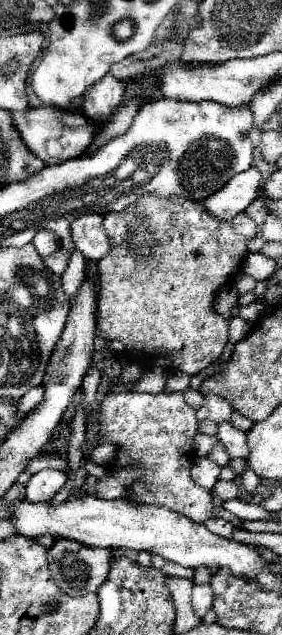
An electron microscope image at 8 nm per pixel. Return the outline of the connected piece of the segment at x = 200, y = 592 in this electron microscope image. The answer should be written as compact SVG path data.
M195 584L193 586L193 598L191 598L193 610L203 618L213 608L213 590L209 584Z

